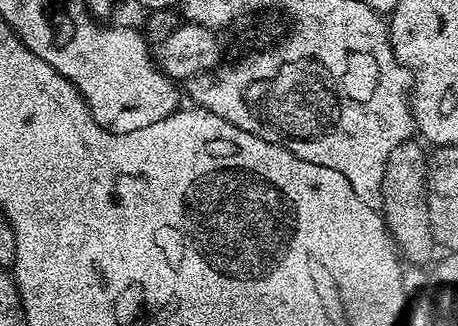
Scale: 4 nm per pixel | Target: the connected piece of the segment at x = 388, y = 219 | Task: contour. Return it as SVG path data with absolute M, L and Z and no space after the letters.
M409 140L391 150L390 156L386 156L380 185L379 211L384 216L388 234L396 245L399 257L405 263L424 262L428 257L431 259L434 250L430 224L427 223L427 186L424 179L427 153L425 147L417 142Z

